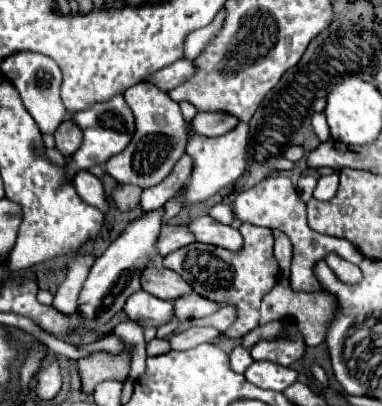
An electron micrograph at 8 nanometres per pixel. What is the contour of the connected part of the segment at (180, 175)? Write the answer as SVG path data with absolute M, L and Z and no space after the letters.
M183 155L181 161L177 161L175 169L163 183L159 183L151 189L143 189L143 193L141 193L143 211L153 211L153 209L161 207L167 199L171 199L185 185L189 175L191 175L191 157Z

